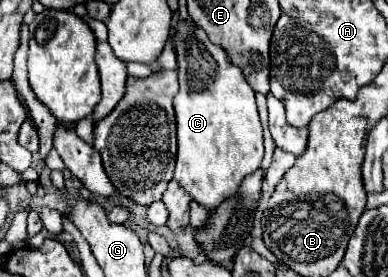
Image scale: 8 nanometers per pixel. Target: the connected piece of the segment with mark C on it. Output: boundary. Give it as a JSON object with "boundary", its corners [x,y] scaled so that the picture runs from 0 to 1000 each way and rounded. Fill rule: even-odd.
{"boundary":[[[461,72],[446,130],[456,195],[461,332],[446,361],[456,426],[456,599],[451,650],[534,758],[554,758],[611,693],[621,650],[657,621],[678,578],[678,469],[662,412],[657,332],[626,282],[626,253],[590,224],[570,166],[549,166],[497,72]]]}

